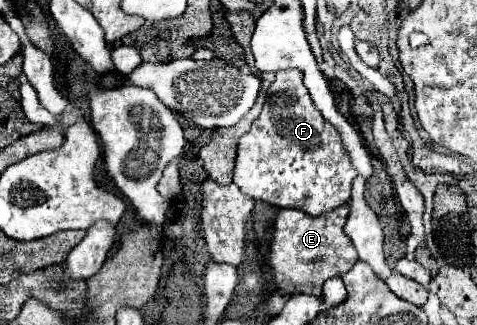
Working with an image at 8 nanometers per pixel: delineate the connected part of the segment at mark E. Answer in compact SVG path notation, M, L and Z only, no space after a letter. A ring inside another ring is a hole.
M348 206L330 210L322 216L308 216L302 210L284 208L274 220L274 234L270 242L270 268L280 290L288 294L322 294L324 280L348 272L358 260L358 254L344 234Z

